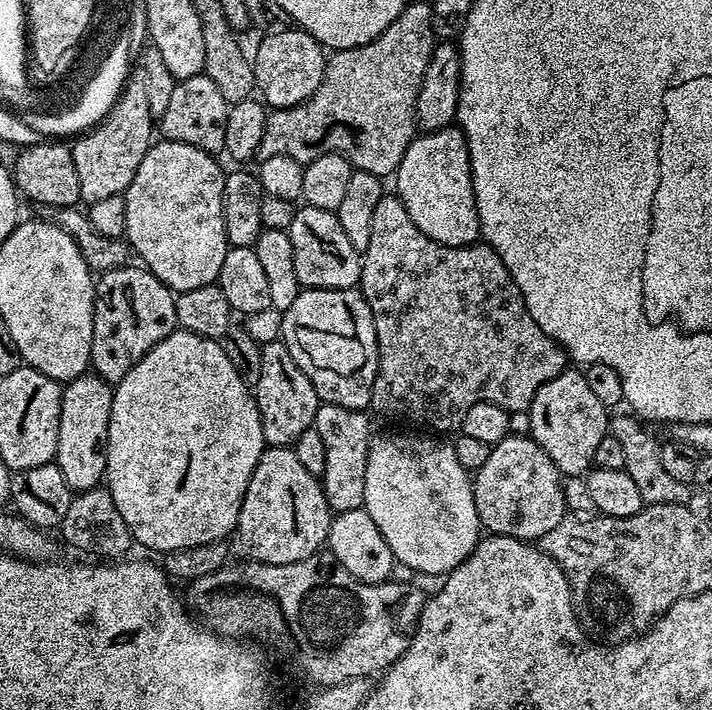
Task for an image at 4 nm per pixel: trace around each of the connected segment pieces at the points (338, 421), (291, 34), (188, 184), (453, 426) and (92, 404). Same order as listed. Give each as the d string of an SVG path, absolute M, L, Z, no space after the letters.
M321 403L316 412L314 427L322 434L326 446L326 470L322 477L326 502L333 513L358 510L364 506L366 494L366 462L368 447L374 439L369 413L358 408L347 408L337 404Z
M290 26L282 30L282 34L270 34L259 41L256 56L251 57L252 69L256 75L256 92L259 99L269 109L289 108L298 106L314 90L318 90L318 82L322 82L325 49L310 33L299 27Z
M161 139L159 142L153 143L149 148L146 158L142 158L142 162L138 166L138 170L134 174L134 182L130 182L128 191L123 193L126 202L126 230L124 236L130 245L131 251L140 255L139 263L147 268L149 272L156 275L160 281L173 293L179 294L186 290L198 290L198 286L206 286L207 284L215 284L219 281L220 271L222 270L222 261L226 258L230 247L226 238L226 228L224 226L224 207L222 206L222 198L224 197L224 178L225 169L220 169L220 164L215 155L210 152L203 152L201 148L195 148L189 144L182 142L174 142L173 140Z
M385 194L378 202L374 210L374 218L370 222L370 246L362 253L360 266L360 282L358 291L366 298L366 302L372 311L374 318L374 330L376 331L376 358L378 367L374 386L372 387L372 403L370 405L373 413L381 412L384 416L393 416L396 420L409 420L412 424L421 424L421 429L431 430L436 434L455 433L459 429L462 418L466 418L466 410L474 406L474 402L494 402L494 406L502 406L510 412L526 412L532 404L534 393L538 384L547 375L550 375L558 365L558 355L552 348L552 343L538 330L538 322L530 318L526 310L526 302L518 290L518 286L512 280L512 275L506 270L502 258L483 242L467 244L461 248L446 246L434 242L418 226L414 226L414 218L406 214L406 206L395 194Z
M85 374L67 381L63 385L60 394L60 421L58 422L58 446L56 447L56 458L54 463L62 470L62 474L66 478L66 486L70 486L73 493L85 492L91 488L101 487L102 481L105 479L108 471L108 427L110 426L110 410L112 409L112 393L113 385L109 381L103 380L101 376L95 374Z

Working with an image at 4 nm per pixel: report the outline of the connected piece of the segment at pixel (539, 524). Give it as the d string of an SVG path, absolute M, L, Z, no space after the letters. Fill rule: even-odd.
M509 434L492 445L488 459L474 473L472 493L481 525L489 533L529 542L547 537L554 522L566 511L562 502L564 478L560 463L542 442L531 435Z

